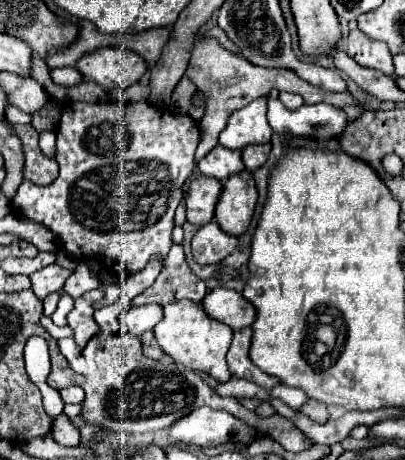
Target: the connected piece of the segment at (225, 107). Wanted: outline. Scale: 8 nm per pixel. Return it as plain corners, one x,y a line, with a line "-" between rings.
207,38
207,40
195,40
193,52
191,52
191,66
187,70
187,76
195,82
195,86
207,94
207,114
203,116
203,120
199,122
201,128
201,142
197,146
197,158
203,158
205,154
209,154
215,146
217,146
217,138
221,134
221,130
227,124
227,118
231,116
233,110
239,110
243,106
247,106
249,102
253,102
259,96
267,96
271,88
277,90
285,90
285,92
293,92
303,96
305,104
317,104
317,102
325,102
331,104
335,108
345,108
345,106
359,106
359,100
349,94
349,92
329,92
317,86
311,86
309,82
303,82
297,74
291,74
291,70
267,70
267,68
259,68
259,66
251,66
251,62
243,60
237,54
231,54
229,50
221,48
217,44
217,40

